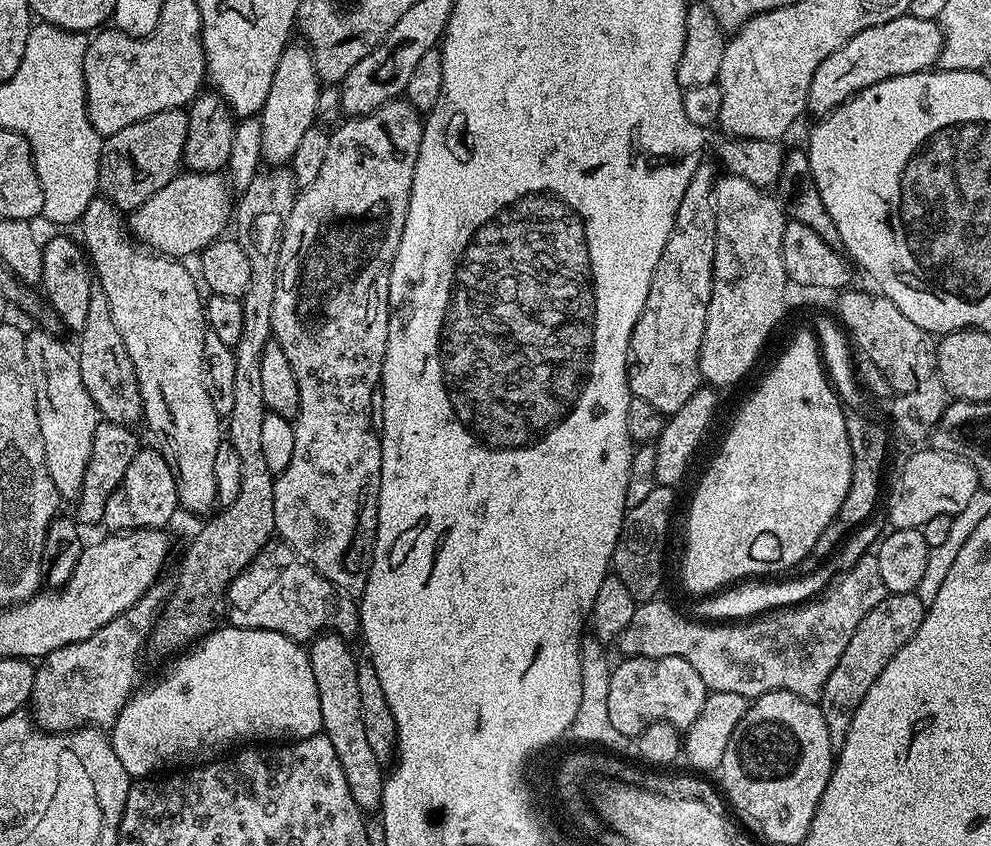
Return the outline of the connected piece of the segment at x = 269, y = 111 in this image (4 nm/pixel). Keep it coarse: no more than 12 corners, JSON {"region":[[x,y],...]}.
{"region":[[289,43],[258,114],[262,157],[289,163],[317,123],[320,76]]}

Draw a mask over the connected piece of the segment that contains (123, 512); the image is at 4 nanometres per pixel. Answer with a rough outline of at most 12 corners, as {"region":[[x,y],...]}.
{"region":[[144,446],[106,501],[108,530],[161,528],[178,512],[163,451]]}

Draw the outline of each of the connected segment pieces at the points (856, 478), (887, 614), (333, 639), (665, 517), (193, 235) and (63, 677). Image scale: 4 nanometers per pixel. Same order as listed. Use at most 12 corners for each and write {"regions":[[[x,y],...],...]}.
{"regions":[[[851,425],[850,490],[811,550],[820,562],[877,509],[884,426]],[[916,592],[882,598],[854,630],[818,698],[844,744],[862,698],[916,636]],[[327,630],[307,645],[322,734],[361,810],[385,769],[366,739],[357,653]],[[655,486],[627,510],[614,575],[637,602],[657,595],[676,496]],[[181,171],[127,217],[145,249],[195,257],[225,235],[234,192]],[[169,591],[36,664],[45,732],[111,729]]]}

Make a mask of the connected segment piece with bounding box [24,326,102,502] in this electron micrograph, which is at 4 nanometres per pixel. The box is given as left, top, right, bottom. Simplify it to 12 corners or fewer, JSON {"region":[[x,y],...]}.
{"region":[[39,326],[24,345],[46,470],[80,497],[102,417],[79,355]]}

